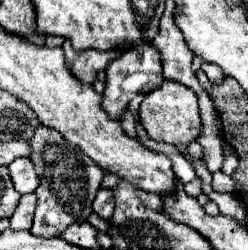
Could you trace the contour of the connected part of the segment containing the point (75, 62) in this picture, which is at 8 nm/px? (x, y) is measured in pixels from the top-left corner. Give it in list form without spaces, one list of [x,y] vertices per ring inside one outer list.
[[[69,41],[63,43],[63,51],[65,51],[67,67],[85,85],[91,85],[95,81],[97,71],[105,69],[109,65],[109,61],[113,61],[115,57],[121,55],[121,53],[95,53],[91,49],[87,53],[75,53],[75,49],[71,49]]]

